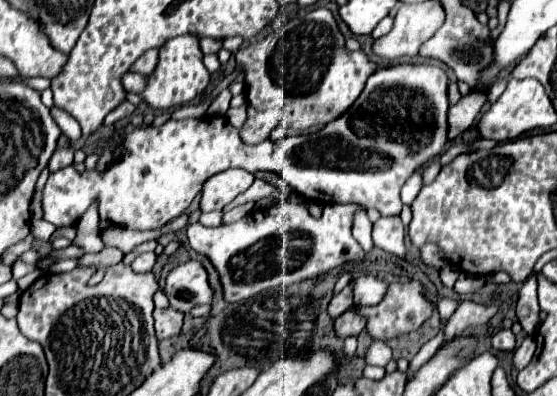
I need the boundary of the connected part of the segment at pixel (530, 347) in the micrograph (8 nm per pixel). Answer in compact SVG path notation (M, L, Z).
M528 335L521 346L514 352L512 362L513 366L518 370L524 369L533 358L536 350L536 342L533 336Z

